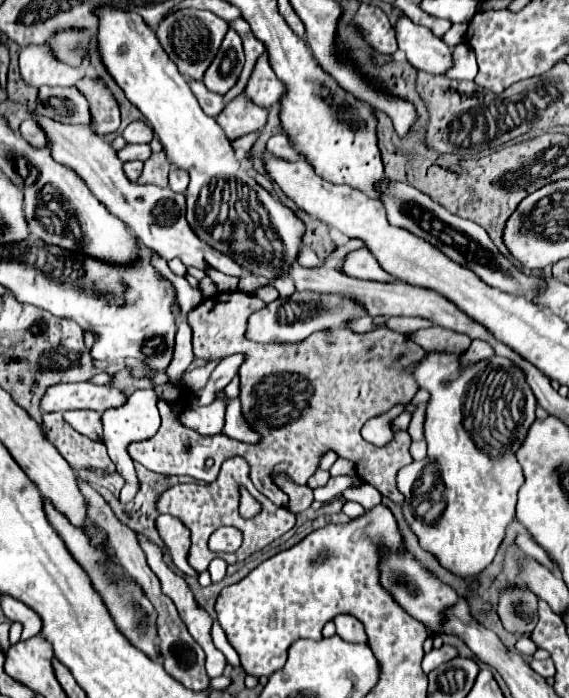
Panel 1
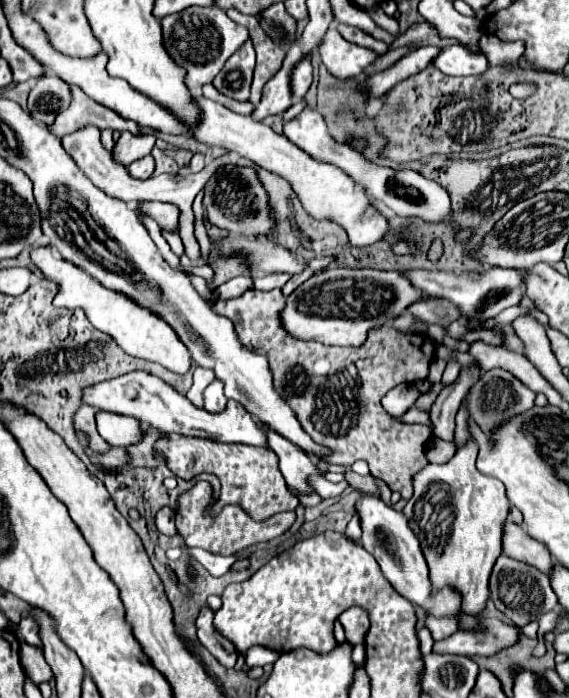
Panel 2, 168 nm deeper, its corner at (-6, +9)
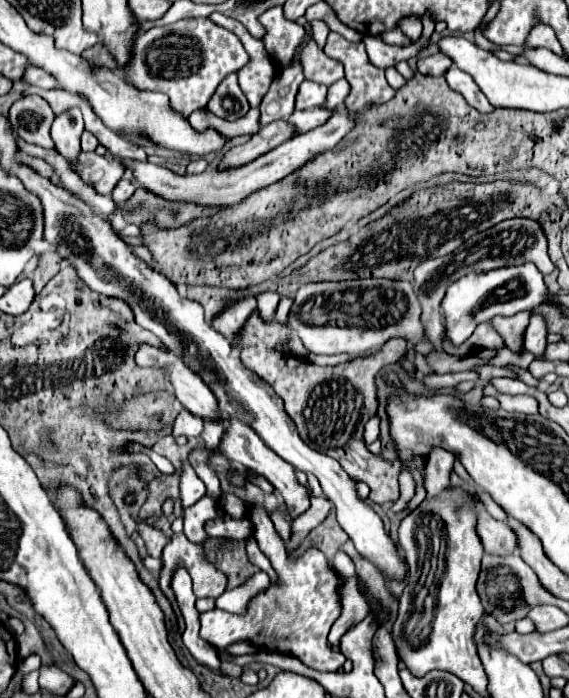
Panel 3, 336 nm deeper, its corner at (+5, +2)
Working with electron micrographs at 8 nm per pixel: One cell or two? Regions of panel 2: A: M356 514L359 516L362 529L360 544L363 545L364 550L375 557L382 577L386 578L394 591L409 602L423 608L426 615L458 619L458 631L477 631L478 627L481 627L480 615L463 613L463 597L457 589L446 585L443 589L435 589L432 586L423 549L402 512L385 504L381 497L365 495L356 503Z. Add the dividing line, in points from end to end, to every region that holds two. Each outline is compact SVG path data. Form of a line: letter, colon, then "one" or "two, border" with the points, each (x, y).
A: one

